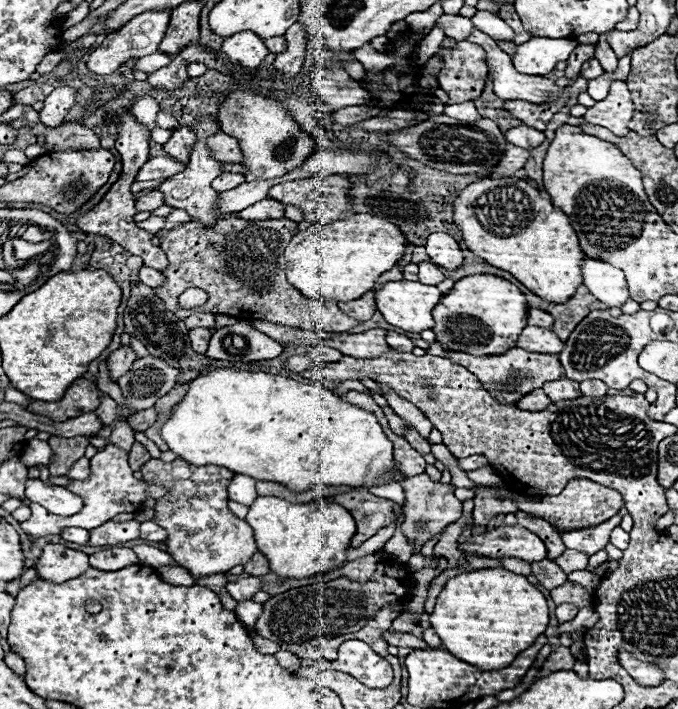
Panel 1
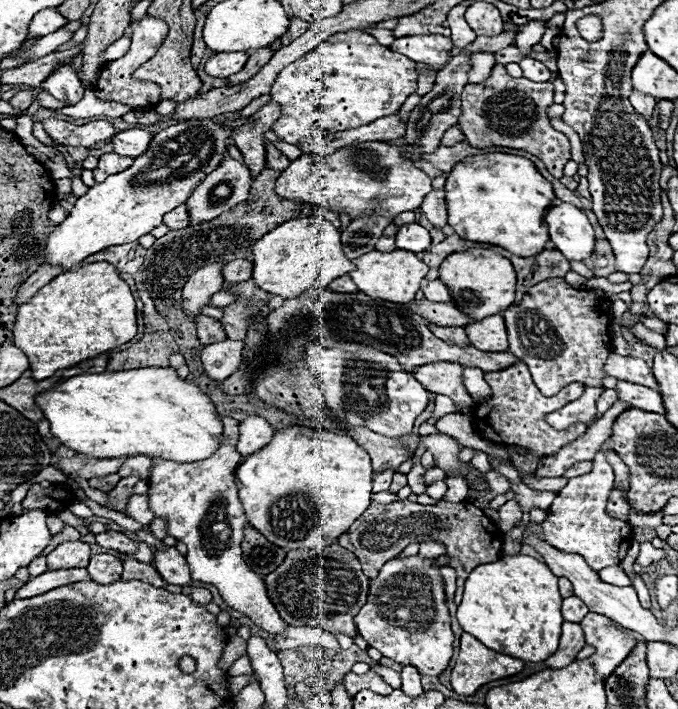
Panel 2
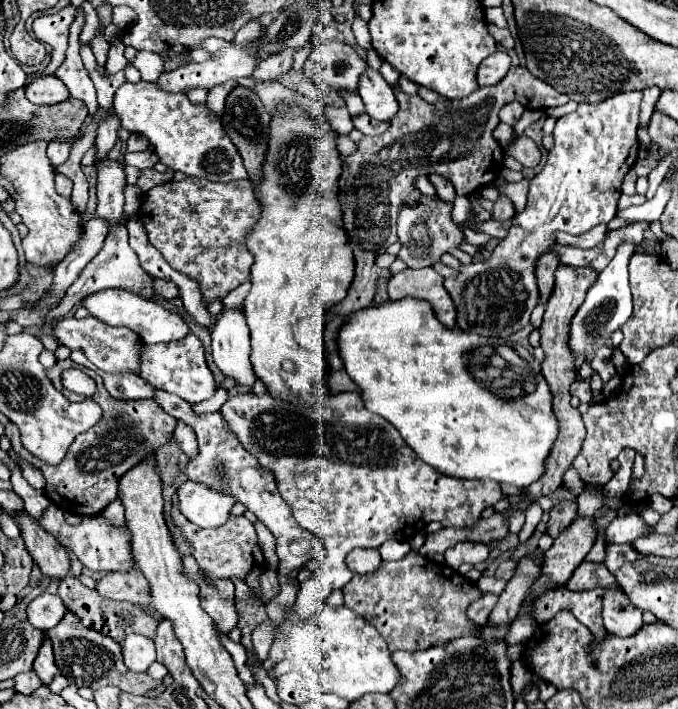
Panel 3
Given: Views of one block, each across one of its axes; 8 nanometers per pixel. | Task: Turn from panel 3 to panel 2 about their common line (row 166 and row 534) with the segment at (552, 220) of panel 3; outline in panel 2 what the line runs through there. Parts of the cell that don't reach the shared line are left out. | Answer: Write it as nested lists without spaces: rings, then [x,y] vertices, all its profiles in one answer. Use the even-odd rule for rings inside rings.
[[[604,442],[592,460],[592,470],[568,480],[568,484],[554,496],[550,508],[546,510],[546,520],[542,522],[542,534],[550,546],[558,548],[560,552],[584,556],[586,564],[596,572],[606,566],[620,564],[632,542],[632,528],[626,522],[606,514],[608,494],[614,484],[612,466],[606,462],[608,450],[610,444]]]

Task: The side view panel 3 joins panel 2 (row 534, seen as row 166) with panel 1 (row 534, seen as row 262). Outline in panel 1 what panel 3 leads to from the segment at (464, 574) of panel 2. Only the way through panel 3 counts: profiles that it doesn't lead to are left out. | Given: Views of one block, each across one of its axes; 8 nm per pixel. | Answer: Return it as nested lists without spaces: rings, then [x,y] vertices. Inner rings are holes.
[[[346,492],[332,496],[332,502],[344,506],[356,520],[356,536],[352,538],[350,546],[358,548],[362,542],[372,538],[378,530],[394,524],[402,508],[386,498],[378,498],[370,492]]]

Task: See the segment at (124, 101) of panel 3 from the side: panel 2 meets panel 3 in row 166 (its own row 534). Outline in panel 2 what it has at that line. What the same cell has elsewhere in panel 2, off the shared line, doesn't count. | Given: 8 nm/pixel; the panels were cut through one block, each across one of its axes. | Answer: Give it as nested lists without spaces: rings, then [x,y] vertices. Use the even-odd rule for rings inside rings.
[[[224,416],[224,436],[220,448],[202,462],[178,464],[170,460],[154,460],[150,476],[150,508],[156,516],[168,520],[168,534],[186,542],[190,576],[198,582],[206,582],[218,588],[228,606],[246,614],[254,624],[270,634],[280,634],[288,624],[280,620],[276,608],[268,600],[264,580],[252,572],[242,558],[242,540],[246,514],[238,498],[236,470],[242,462],[236,452],[238,422]]]

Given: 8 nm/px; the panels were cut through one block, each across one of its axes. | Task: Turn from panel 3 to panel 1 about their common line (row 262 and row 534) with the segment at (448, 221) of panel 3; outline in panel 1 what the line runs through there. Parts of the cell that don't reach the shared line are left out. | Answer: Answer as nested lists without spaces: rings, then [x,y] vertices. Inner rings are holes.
[[[426,474],[412,476],[412,478],[408,478],[408,480],[400,482],[400,484],[404,488],[404,522],[402,522],[402,532],[412,542],[414,550],[420,552],[422,544],[428,538],[432,538],[442,528],[446,528],[448,524],[456,522],[462,516],[462,502],[454,496],[456,486],[434,482]]]

